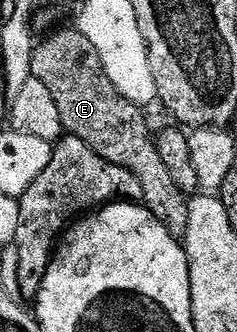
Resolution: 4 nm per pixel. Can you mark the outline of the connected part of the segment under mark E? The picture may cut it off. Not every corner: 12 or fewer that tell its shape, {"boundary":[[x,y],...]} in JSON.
{"boundary":[[78,29],[34,48],[64,132],[141,181],[142,206],[173,233],[173,185],[144,108],[109,81]]}

